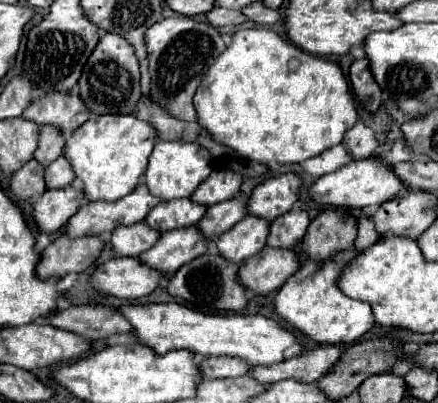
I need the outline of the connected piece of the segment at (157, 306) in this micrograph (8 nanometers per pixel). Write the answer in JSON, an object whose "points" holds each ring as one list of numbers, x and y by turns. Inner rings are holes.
{"points":[[153,303,153,305,125,305,119,307,125,319,133,325,135,337,143,345,153,345,157,353,165,355,175,349,189,349,203,357,231,355,249,361,251,369,257,365,273,365,297,357,305,351,297,335,287,329,279,319,263,315,205,315,179,303]]}

